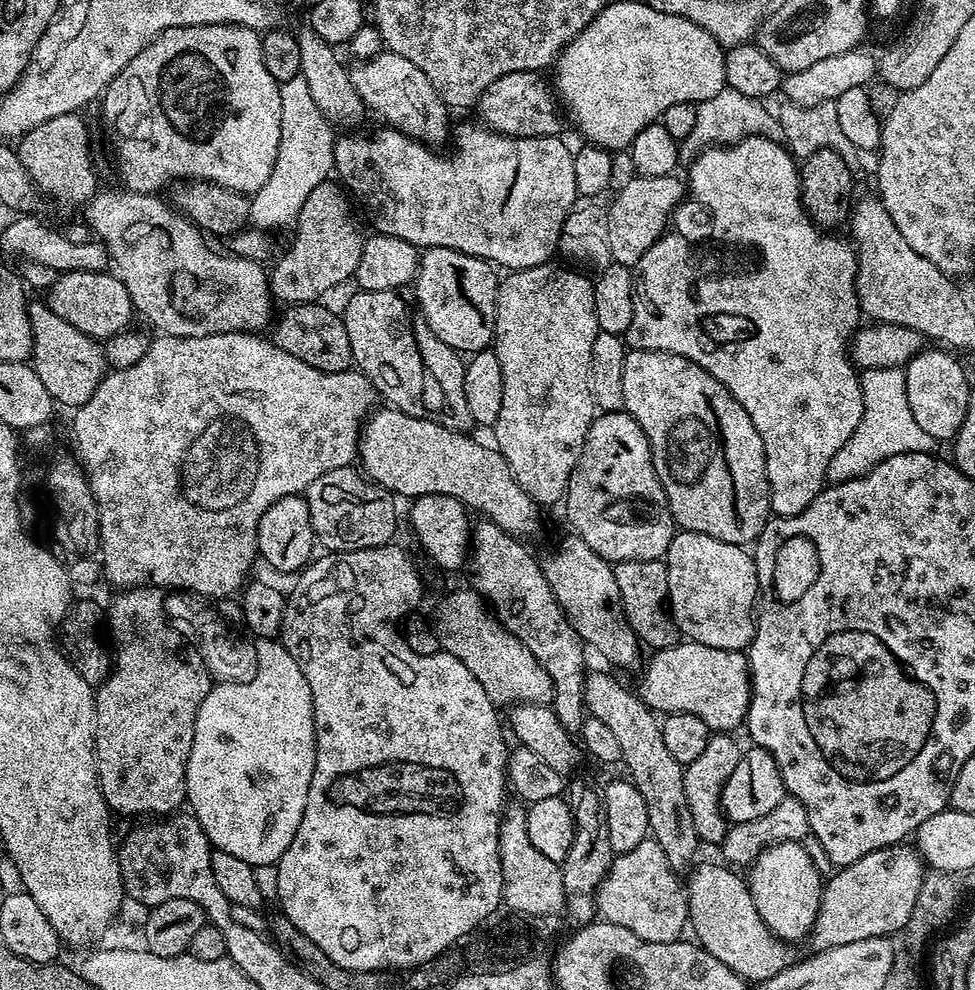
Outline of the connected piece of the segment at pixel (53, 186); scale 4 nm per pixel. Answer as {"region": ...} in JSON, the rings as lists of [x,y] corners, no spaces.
{"region":[[[74,112],[58,114],[58,118],[50,118],[50,122],[34,126],[34,130],[18,140],[21,164],[29,177],[45,197],[53,196],[60,204],[87,205],[98,191],[96,168],[92,165],[92,152],[88,149],[88,128],[82,117]]]}

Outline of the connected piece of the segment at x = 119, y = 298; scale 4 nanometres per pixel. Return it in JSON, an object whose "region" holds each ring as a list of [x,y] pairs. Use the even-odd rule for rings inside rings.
{"region":[[[111,271],[103,272],[61,272],[57,275],[56,281],[46,289],[46,303],[50,310],[54,310],[54,314],[58,314],[58,318],[62,318],[66,322],[70,322],[70,326],[74,326],[78,330],[82,330],[82,334],[91,336],[97,342],[109,340],[110,337],[118,335],[119,332],[129,331],[128,324],[134,317],[134,309],[130,302],[130,294],[126,294],[126,286],[122,286],[122,282]]]}

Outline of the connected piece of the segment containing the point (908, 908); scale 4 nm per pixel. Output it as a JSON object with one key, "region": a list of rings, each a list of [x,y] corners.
{"region":[[[908,842],[874,850],[866,854],[866,858],[858,858],[858,862],[839,869],[820,893],[820,909],[810,933],[811,951],[862,942],[862,938],[891,937],[892,932],[903,933],[910,922],[925,873],[926,865],[920,853]]]}

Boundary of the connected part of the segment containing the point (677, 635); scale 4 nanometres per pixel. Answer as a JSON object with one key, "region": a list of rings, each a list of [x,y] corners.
{"region":[[[663,559],[619,561],[614,567],[614,582],[618,582],[620,608],[624,617],[645,649],[659,650],[681,643],[682,633],[672,621],[667,605],[668,566]]]}

